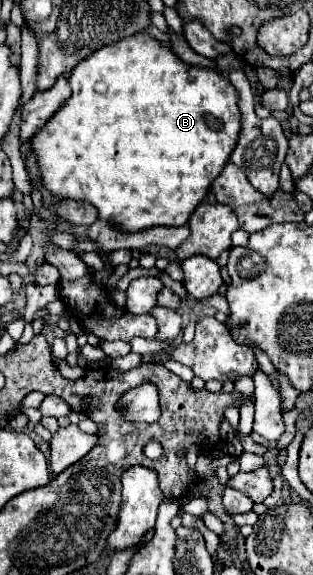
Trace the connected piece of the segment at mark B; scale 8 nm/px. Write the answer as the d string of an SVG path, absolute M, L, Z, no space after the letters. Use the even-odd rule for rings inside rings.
M137 34L137 36L129 36L125 40L119 40L115 44L109 44L105 48L99 48L85 62L77 64L77 68L73 68L73 72L69 76L69 86L71 86L69 100L47 120L45 128L41 128L41 132L35 132L35 136L31 138L31 148L35 154L37 166L41 170L41 174L39 174L41 184L57 198L61 196L61 198L73 198L79 202L93 204L99 212L99 220L109 222L111 226L115 226L121 232L139 232L139 230L147 230L153 226L183 226L183 224L187 224L193 210L205 198L211 182L221 174L221 170L239 138L239 130L241 130L239 106L237 106L239 98L237 98L237 92L231 86L231 82L227 82L215 70L185 64L165 44L151 38L149 34Z

